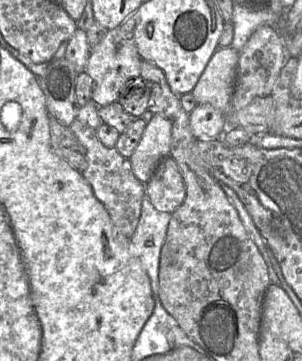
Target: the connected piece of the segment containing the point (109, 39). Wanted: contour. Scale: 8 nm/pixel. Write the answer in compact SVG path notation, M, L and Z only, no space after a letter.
M130 16L120 26L107 31L100 43L91 49L85 71L93 81L91 101L98 107L117 102L121 89L132 80L140 80L142 58L134 40L134 20Z

